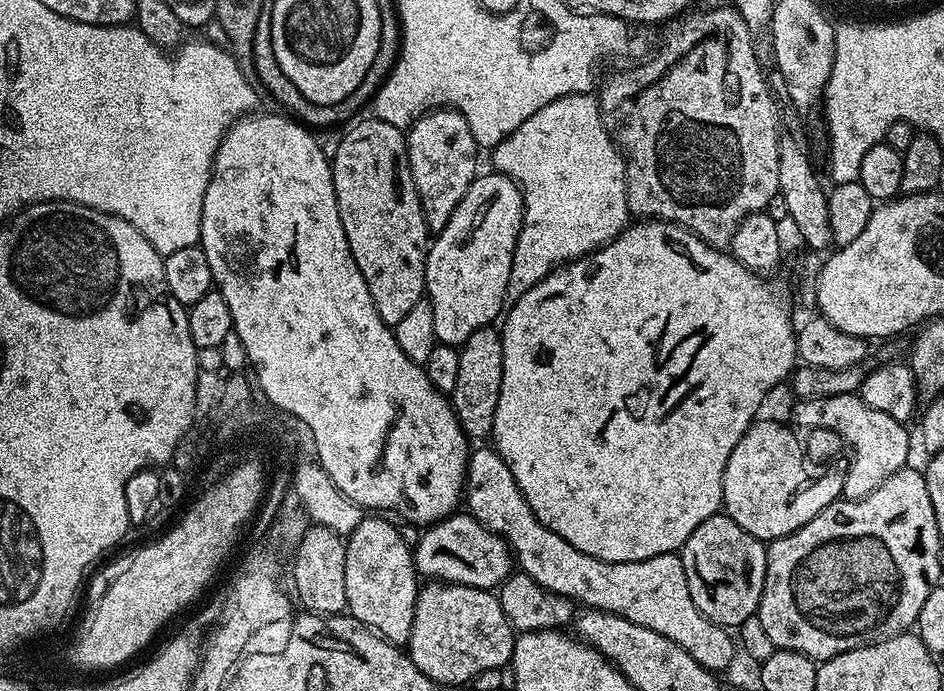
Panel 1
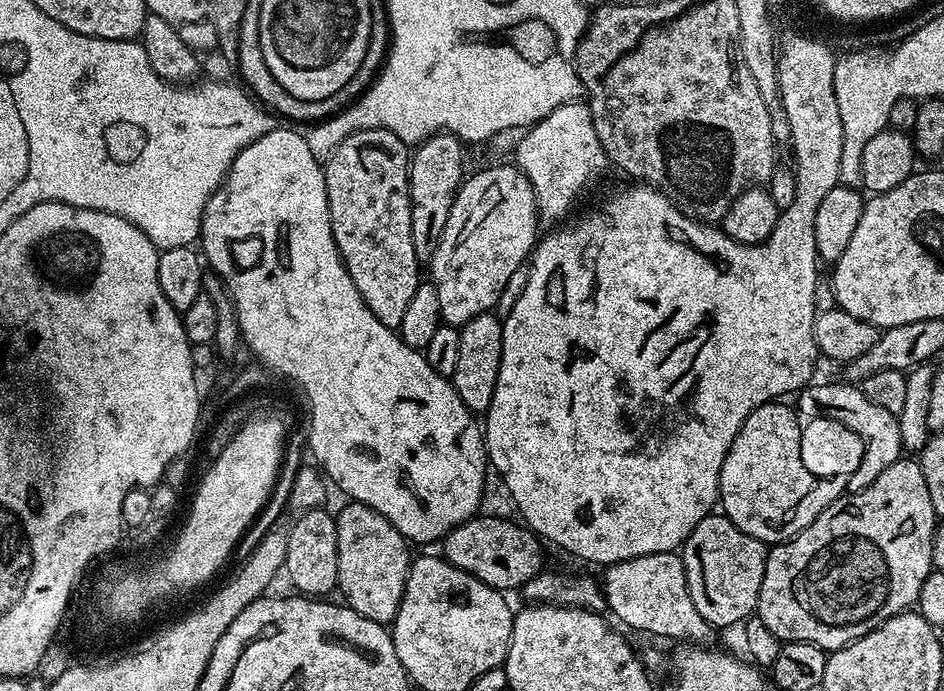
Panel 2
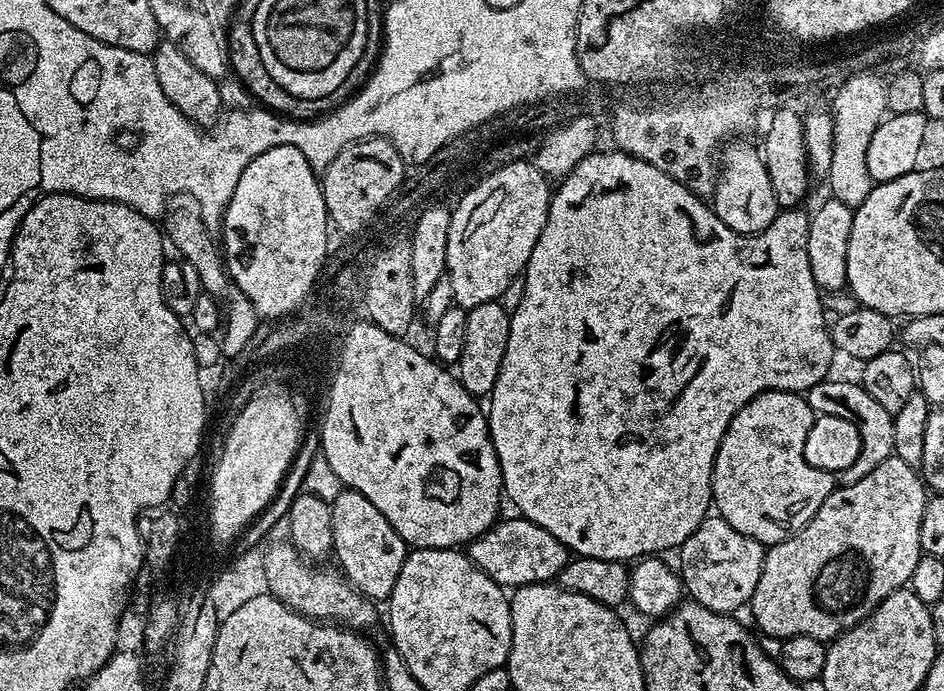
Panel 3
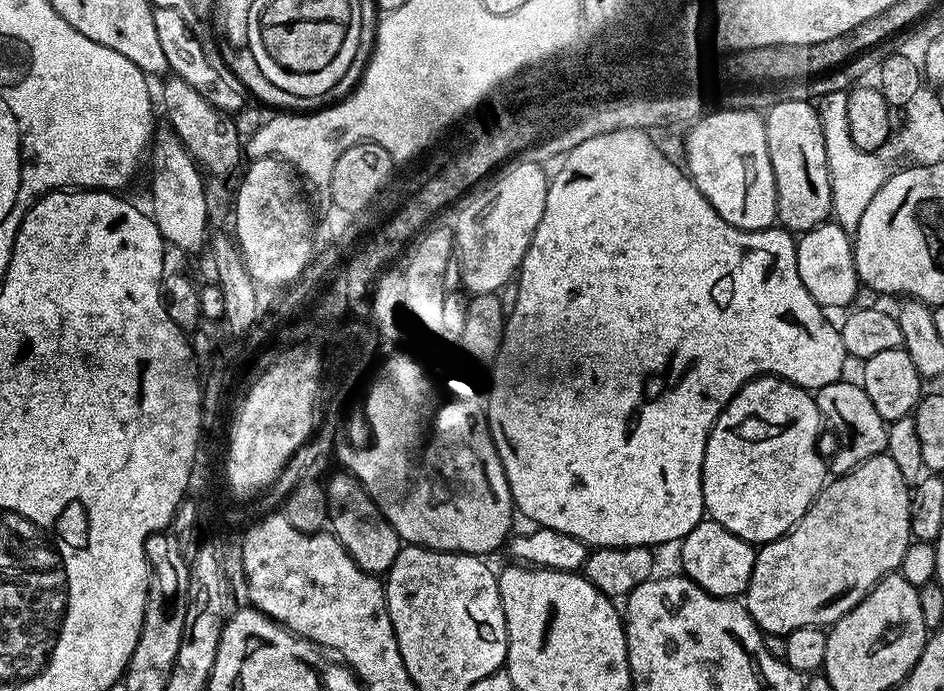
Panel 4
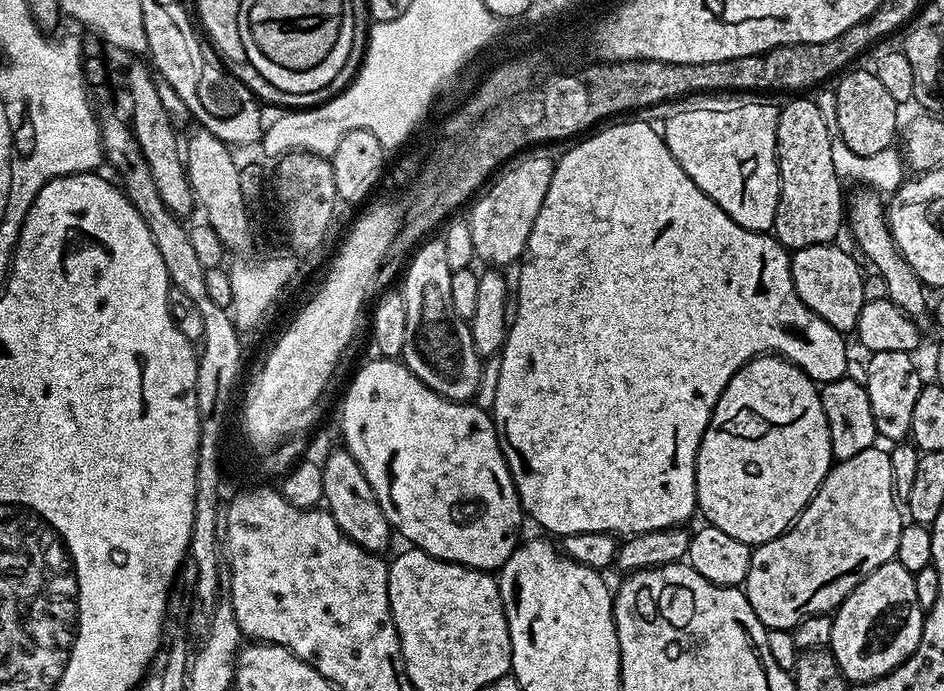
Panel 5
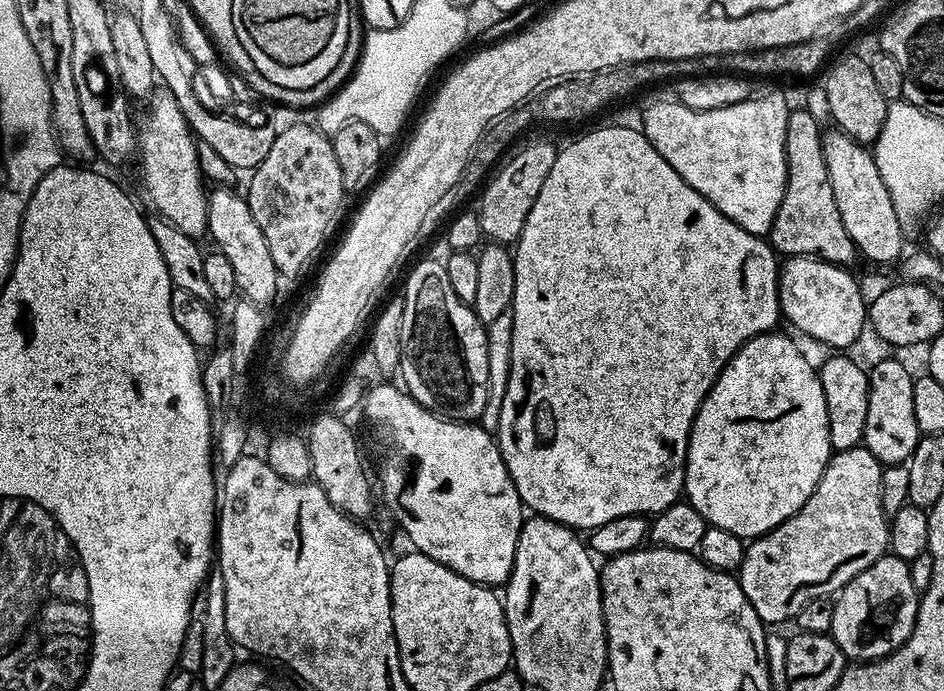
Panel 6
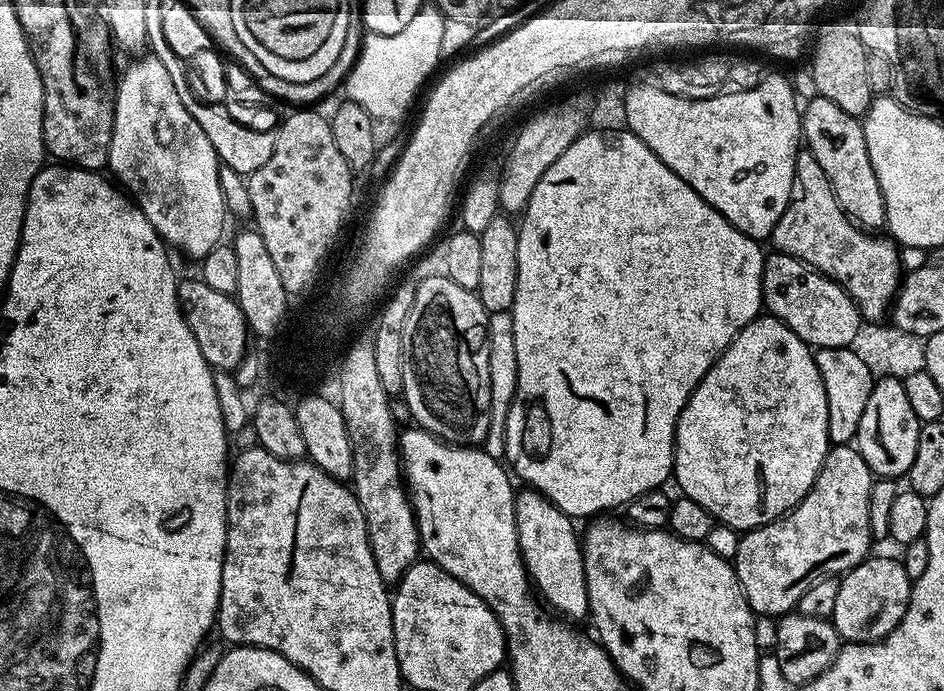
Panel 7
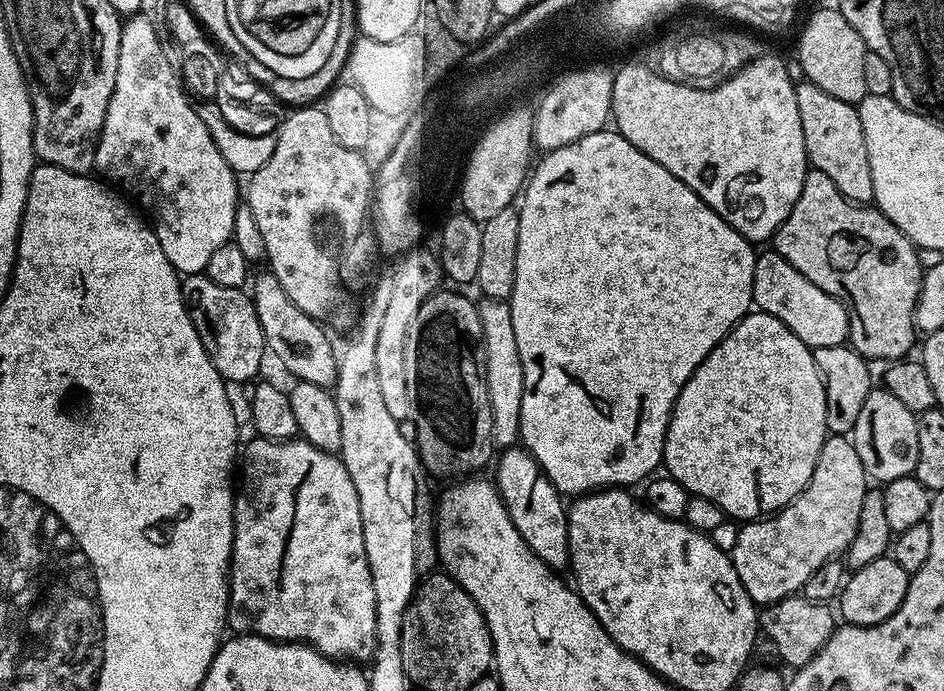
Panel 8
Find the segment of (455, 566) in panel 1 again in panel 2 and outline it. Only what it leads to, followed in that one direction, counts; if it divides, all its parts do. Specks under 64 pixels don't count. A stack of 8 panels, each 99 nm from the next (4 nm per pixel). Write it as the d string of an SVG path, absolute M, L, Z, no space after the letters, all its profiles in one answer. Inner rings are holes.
M477 515L465 524L460 524L444 537L444 559L466 570L474 578L486 582L486 586L491 588L523 589L524 584L530 582L530 578L534 578L545 567L540 537L531 528L515 519L503 520L500 516L484 515Z

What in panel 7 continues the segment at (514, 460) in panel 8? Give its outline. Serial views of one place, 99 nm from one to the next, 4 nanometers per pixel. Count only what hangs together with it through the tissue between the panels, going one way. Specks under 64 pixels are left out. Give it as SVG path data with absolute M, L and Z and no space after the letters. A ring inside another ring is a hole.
M523 491L516 492L516 529L528 579L531 580L539 599L553 613L569 621L580 622L576 620L588 616L588 587L584 569L584 549L578 528L576 532L575 526L572 525L575 524L573 517L558 510L558 506L554 506L554 502L547 500L541 492Z

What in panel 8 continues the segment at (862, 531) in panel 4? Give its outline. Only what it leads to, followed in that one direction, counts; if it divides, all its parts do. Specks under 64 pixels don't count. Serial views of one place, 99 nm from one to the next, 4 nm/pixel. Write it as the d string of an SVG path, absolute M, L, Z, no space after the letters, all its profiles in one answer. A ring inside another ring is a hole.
M844 434L829 435L818 454L814 474L810 474L810 482L806 482L801 492L779 512L747 521L740 529L738 542L730 555L734 570L738 570L738 578L746 594L750 594L752 603L767 606L799 593L806 578L810 578L810 574L814 574L822 562L835 560L847 553L850 542L854 542L854 534L858 530L858 514L862 514L862 498L866 498L869 487L870 478L864 473L862 458L858 458L858 450L852 445L851 439Z

